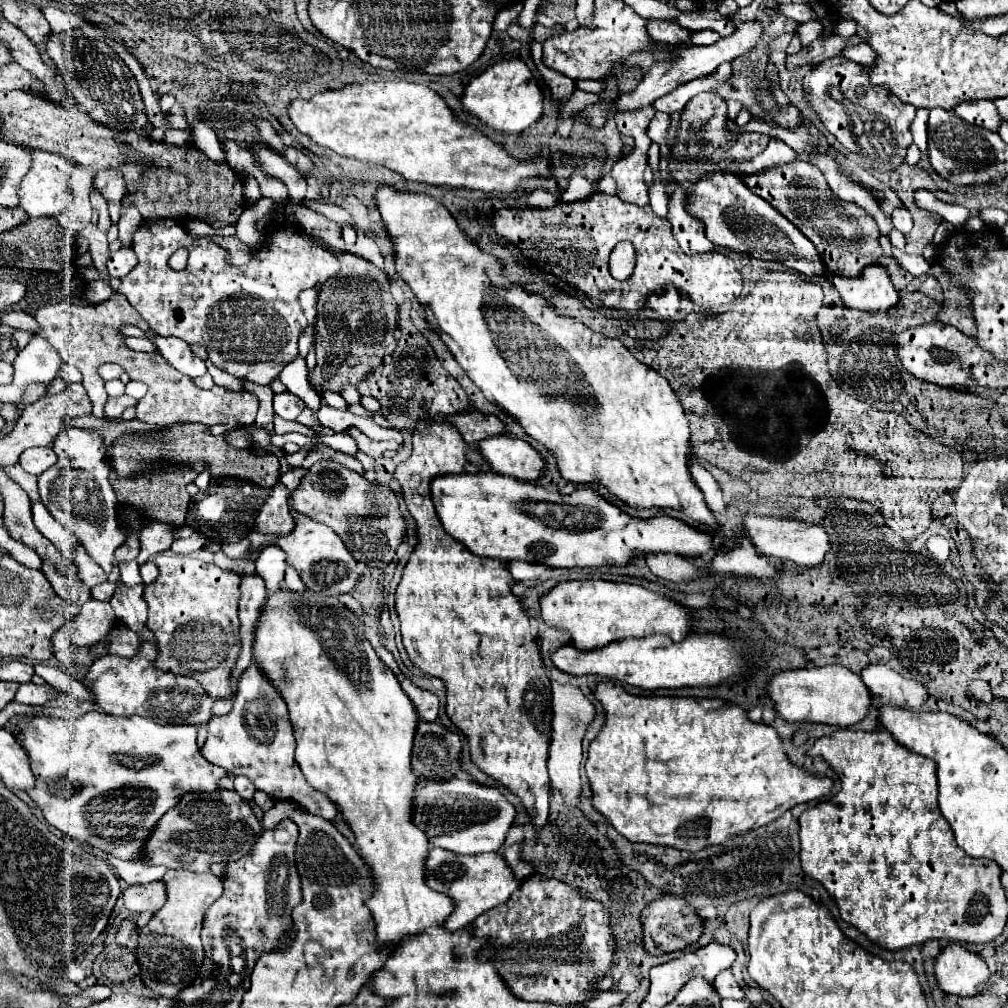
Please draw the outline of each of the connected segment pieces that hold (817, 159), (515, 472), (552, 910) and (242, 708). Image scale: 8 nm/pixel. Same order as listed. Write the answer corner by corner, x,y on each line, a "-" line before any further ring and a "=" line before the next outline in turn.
798,153
798,159
818,165
818,167
822,169
822,173
824,173
824,177
826,177
830,189
834,191
834,195
836,195
838,199
850,201
850,203
862,207
864,211
868,211
868,213
876,219
876,223
878,223
878,227
880,227
880,233
884,233
884,235
890,233
890,229
892,229
890,217
886,217
886,215
880,211
878,203
874,201
874,197
872,197
864,187
860,187
858,183
854,183
854,181
850,181
846,175
842,175
842,173
838,171
838,165
836,165
830,157
810,155
810,153
=
500,435
484,439
478,451
496,473
520,481
536,481
546,469
546,459
530,443
518,437
=
542,873
524,879
510,895
510,903
480,915
472,929
474,935
492,939
478,957
490,961
520,999
556,1005
586,1003
614,965
610,909
590,893
=
252,663
238,681
232,711
228,715
210,719
208,739
202,747
202,755
232,775
248,777
256,789
268,793
274,799
300,803
308,813
320,815
324,819
336,817
338,809
334,803
330,803
326,795
314,791
306,783
298,763
294,761
294,747
296,743
286,715
286,705
282,703
282,697
274,693
274,687
270,687
270,683
258,675
258,667

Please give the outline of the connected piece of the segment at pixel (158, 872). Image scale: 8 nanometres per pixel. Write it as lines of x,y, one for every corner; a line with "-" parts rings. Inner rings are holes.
94,849
94,853
104,859
110,861
118,873
118,877
126,883
126,885
138,885
138,883
148,883
148,881
158,881
162,879
162,875
166,873
166,867
158,867
158,865
142,865
142,863
122,863
120,859
102,855
98,849

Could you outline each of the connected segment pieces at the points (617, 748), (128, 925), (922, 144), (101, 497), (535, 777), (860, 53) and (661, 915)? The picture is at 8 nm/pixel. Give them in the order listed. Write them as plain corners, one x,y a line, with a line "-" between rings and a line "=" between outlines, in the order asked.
612,681
598,683
598,687
594,691
594,697
606,709
606,725
596,735
596,739
590,743
590,751
588,751
588,759
586,759
586,775
588,775
588,781
592,785
594,807
628,841
652,843
652,845
668,845
668,847
676,847
676,849
698,851
698,849
704,849
708,845
720,845
732,835
748,833
752,829
768,825
770,821
778,819
782,813
786,813
788,809
792,809
796,805
826,797
834,787
832,779
820,777
820,775
816,775
816,773
812,773
808,769
802,769
802,767
794,765
788,759
786,751
784,751
784,745
782,745
782,739
780,739
778,731
774,727
766,725
766,723
750,721
746,709
742,709
740,705
732,705
732,703
726,703
722,699
706,699
706,697
696,699
696,697
644,697
644,695
632,695
622,685
616,685
=
124,919
116,931
116,943
124,949
130,949
130,941
136,937
136,933
138,933
138,925
132,919
=
918,109
916,119
910,125
910,133
922,153
926,153
926,125
928,125
928,109
=
66,427
52,443
58,461
38,477
40,499
50,515
76,533
86,553
106,571
108,581
118,581
118,563
114,549
122,545
122,531
116,523
116,493
108,481
110,465
106,459
104,439
92,429
=
420,417
418,419
418,425
426,427
422,429
422,433
416,431
412,437
412,455
398,465
394,477
398,479
400,487
402,487
402,499
412,515
412,519
416,521
416,547
402,571
402,579
398,583
398,589
396,589
396,613
400,617
400,631
402,631
402,641
404,641
404,647
410,655
410,661
420,667
420,671
432,675
432,677
440,677
444,683
446,683
446,689
448,689
448,703
446,703
446,711
448,711
448,717
450,721
464,733
468,735
468,743
470,743
470,751
472,751
472,761
486,773
490,775
492,779
500,781
502,785
510,787
524,803
528,815
532,817
532,823
536,827
536,831
540,831
546,823
548,823
548,797
550,797
550,777
548,777
548,771
546,771
546,759
548,759
548,743
550,743
550,733
552,733
552,691
550,691
550,679
546,675
546,669
544,669
544,663
542,663
542,653
540,653
540,643
538,639
532,635
532,627
530,627
530,617
522,605
522,599
518,595
514,595
512,587
516,585
516,581
512,579
510,571
508,571
508,565
500,561
500,565
484,565
484,557
478,557
474,555
472,551
468,551
464,547
464,543
460,543
458,539
454,539
452,535
448,535
434,511
434,503
432,503
432,495
430,495
430,483
436,479
436,477
442,477
442,475
460,475
464,473
466,465
468,465
468,451
470,447
466,445
466,441
462,439
462,435
454,429
454,425
444,419
444,421
436,421
436,419
424,419
=
862,45
862,47
850,47
850,51
846,51
844,57
852,59
852,61
858,61
858,63
864,63
864,65
870,65
870,63
876,61
878,55
874,55
870,45
=
662,893
642,911
642,923
644,923
644,949
650,955
678,951
690,943
696,943
704,931
704,919
698,915
696,909
688,907
684,895

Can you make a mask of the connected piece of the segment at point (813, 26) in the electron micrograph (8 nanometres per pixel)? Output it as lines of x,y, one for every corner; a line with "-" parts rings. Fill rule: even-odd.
811,20
801,24
798,32
801,39
802,47
808,46
814,39
818,38
823,30
823,25
818,20

